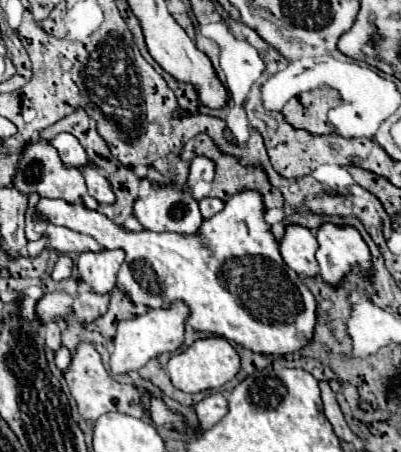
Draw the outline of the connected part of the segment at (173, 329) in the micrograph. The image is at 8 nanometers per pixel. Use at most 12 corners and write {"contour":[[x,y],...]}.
{"contour":[[188,308],[118,324],[110,366],[140,370],[184,342]]}

